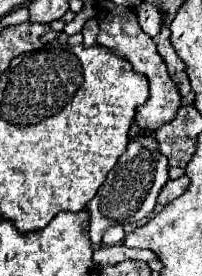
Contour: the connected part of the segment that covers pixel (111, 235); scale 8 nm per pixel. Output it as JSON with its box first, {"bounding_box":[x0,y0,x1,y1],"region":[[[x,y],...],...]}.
{"bounding_box":[102,226,122,246],"region":[[[112,226],[112,228],[108,228],[108,230],[102,234],[102,242],[108,244],[108,246],[120,244],[120,242],[122,242],[122,226]]]}

